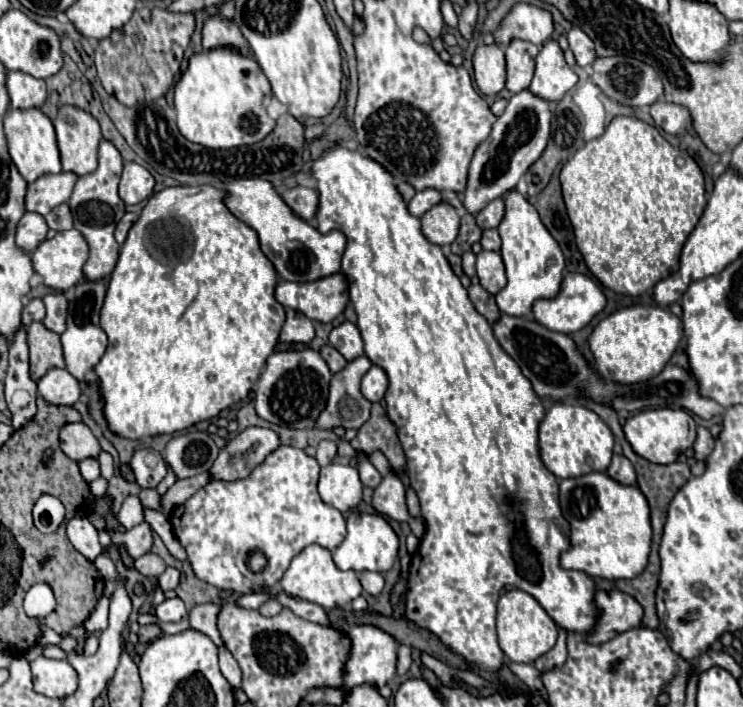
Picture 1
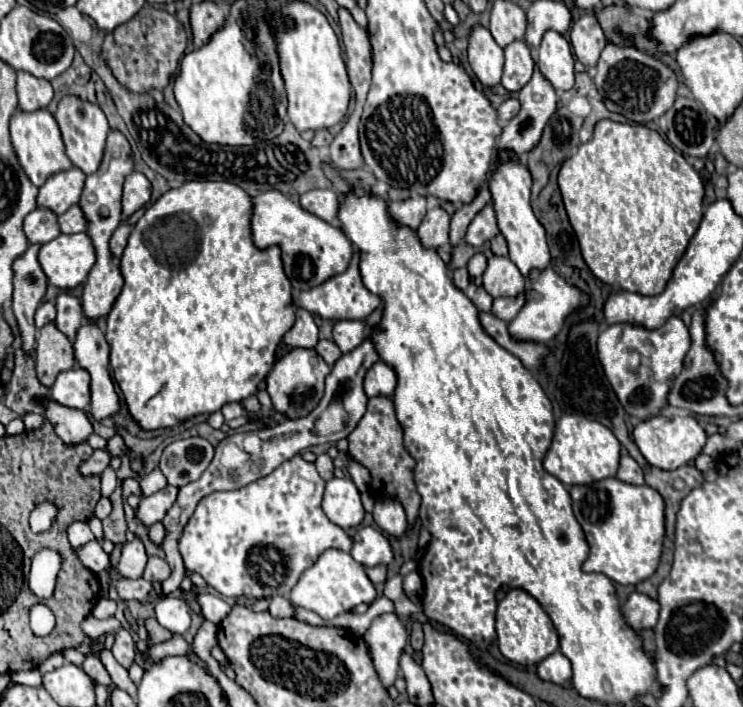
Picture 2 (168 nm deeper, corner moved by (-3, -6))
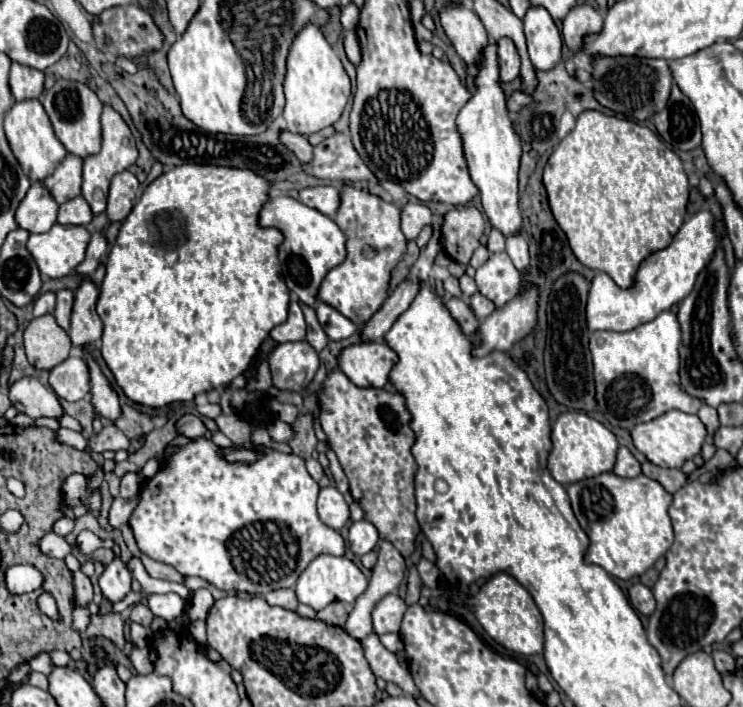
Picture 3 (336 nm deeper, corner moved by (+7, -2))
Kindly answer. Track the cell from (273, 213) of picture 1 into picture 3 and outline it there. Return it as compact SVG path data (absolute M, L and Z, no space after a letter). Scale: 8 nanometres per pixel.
M286 195L270 197L260 209L258 223L260 227L274 227L284 235L284 241L278 247L278 259L282 265L284 281L288 289L300 297L302 303L314 305L320 281L346 257L346 235L330 217Z

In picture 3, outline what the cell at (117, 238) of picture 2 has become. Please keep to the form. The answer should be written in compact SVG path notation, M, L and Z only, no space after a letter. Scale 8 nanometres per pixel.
M94 233L92 239L90 239L90 245L86 249L86 259L84 263L80 263L80 267L76 269L80 275L92 275L96 271L96 267L100 263L106 261L106 255L108 255L108 239L104 233Z

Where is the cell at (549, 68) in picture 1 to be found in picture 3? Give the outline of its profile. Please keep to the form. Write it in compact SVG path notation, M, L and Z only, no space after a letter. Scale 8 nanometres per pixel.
M530 7L524 17L528 55L538 71L550 71L562 61L562 37L544 7Z

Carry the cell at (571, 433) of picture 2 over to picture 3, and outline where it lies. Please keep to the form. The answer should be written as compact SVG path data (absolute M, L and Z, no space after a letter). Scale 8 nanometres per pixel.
M566 411L556 419L552 427L552 451L548 455L548 471L558 483L570 485L580 479L612 471L616 461L616 449L618 441L614 433L606 429L600 421L588 417L586 413Z

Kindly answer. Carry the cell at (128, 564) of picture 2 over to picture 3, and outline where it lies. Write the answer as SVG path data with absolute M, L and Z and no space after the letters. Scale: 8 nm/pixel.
M116 555L106 567L104 573L100 575L100 589L102 595L116 603L120 599L124 599L124 595L130 591L130 583L132 583L132 575L128 565L120 559L120 555Z

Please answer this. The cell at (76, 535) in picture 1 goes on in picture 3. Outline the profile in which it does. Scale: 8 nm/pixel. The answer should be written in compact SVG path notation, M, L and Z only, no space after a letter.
M62 517L62 519L58 519L58 521L54 523L54 533L62 535L62 537L66 537L66 535L72 533L72 531L74 531L74 521L68 519L68 517Z

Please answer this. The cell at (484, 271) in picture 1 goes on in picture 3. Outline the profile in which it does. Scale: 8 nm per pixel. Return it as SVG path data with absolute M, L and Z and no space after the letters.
M504 251L490 255L490 259L476 269L474 279L478 291L490 301L494 301L496 307L502 307L520 289L520 273Z

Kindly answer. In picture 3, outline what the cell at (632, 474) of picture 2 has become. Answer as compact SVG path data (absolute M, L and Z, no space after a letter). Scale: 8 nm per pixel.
M626 447L618 449L618 457L616 457L616 465L612 469L618 477L636 477L640 475L640 463L632 457L632 453Z

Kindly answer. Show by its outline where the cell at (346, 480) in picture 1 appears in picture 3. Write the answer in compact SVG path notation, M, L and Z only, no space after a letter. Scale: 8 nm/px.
M322 487L318 495L318 515L320 519L332 527L342 529L350 519L350 507L344 501L342 493L336 487Z

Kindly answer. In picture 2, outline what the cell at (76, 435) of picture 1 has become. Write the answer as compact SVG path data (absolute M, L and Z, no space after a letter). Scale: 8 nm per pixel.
M42 397L36 401L44 407L44 419L48 419L54 425L58 437L64 443L70 443L70 445L82 443L88 439L88 435L92 435L94 429L92 429L92 423L84 411L64 407L50 397Z

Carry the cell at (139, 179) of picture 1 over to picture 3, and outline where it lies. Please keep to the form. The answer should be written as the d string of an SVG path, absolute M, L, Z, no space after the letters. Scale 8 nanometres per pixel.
M122 171L114 175L110 183L110 195L108 195L108 207L106 207L106 215L110 221L122 221L128 217L128 213L134 207L138 189L140 189L140 183L130 171Z

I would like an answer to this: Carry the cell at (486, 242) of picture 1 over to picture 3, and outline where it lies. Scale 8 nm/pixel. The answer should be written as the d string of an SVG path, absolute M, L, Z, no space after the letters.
M492 229L490 233L488 233L488 251L492 251L492 253L500 253L500 251L504 251L504 247L506 247L506 243L504 243L506 239L504 239L504 235L500 233L500 231L496 231L496 229Z

